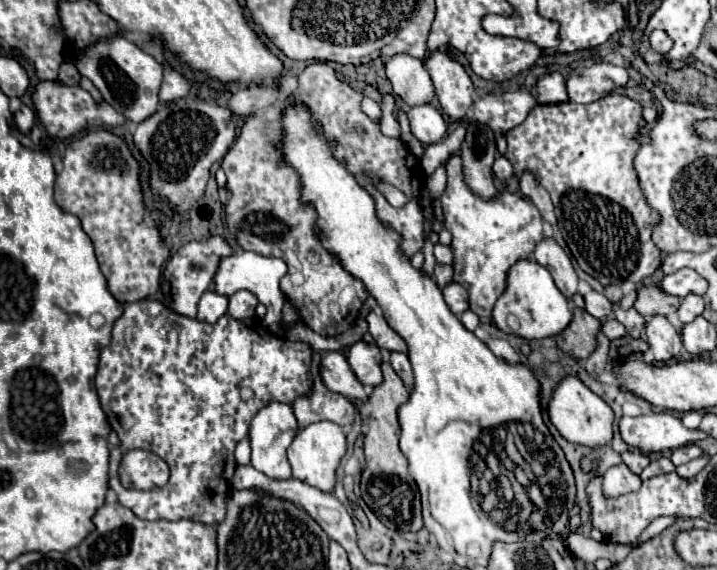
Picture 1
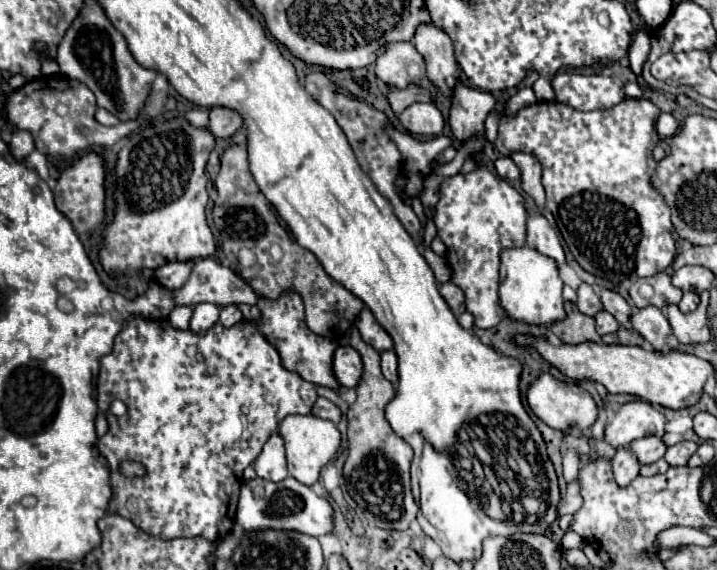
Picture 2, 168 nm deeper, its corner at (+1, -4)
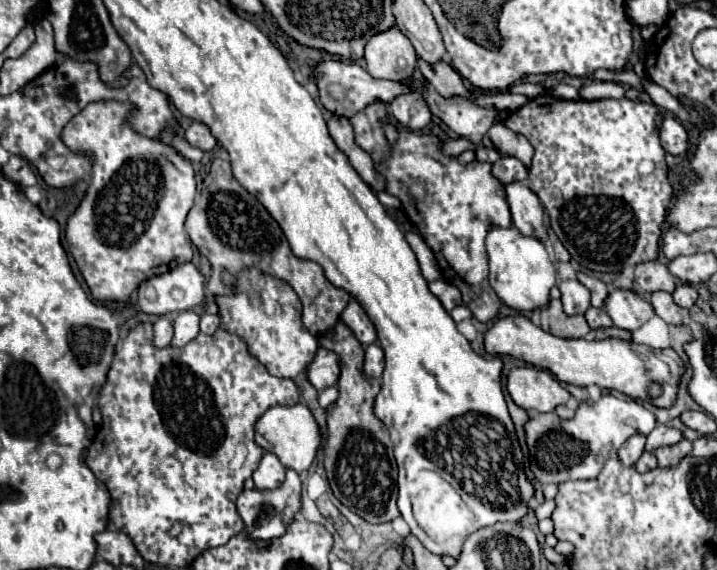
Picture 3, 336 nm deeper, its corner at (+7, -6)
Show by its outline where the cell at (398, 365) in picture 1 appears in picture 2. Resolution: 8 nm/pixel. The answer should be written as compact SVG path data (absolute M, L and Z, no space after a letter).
M393 349L381 353L381 369L383 369L385 379L391 381L397 387L397 381L399 381L399 373L397 373L397 353Z

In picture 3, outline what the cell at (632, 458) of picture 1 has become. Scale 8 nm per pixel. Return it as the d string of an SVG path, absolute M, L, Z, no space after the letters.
M661 425L661 427L655 427L649 435L647 435L647 451L655 449L655 447L663 447L663 445L675 445L683 439L683 433L675 427L667 427L667 425Z

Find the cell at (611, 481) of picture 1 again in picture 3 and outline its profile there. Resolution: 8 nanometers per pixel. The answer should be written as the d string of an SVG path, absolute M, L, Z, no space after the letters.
M631 435L623 443L623 447L619 449L619 459L623 461L623 465L631 467L641 457L641 453L645 451L645 441L647 441L645 435Z

